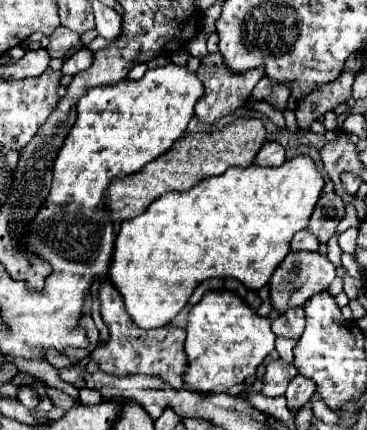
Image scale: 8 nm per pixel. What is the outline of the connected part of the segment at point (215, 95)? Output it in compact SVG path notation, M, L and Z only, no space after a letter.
M211 53L211 55L205 55L201 59L201 67L197 69L197 75L205 85L205 95L195 105L195 115L197 115L199 121L213 125L221 117L231 115L233 111L237 111L245 103L245 99L251 95L251 91L257 85L257 81L263 77L263 69L253 69L253 71L247 71L247 73L241 73L241 75L233 75L225 67L221 55L219 53Z

